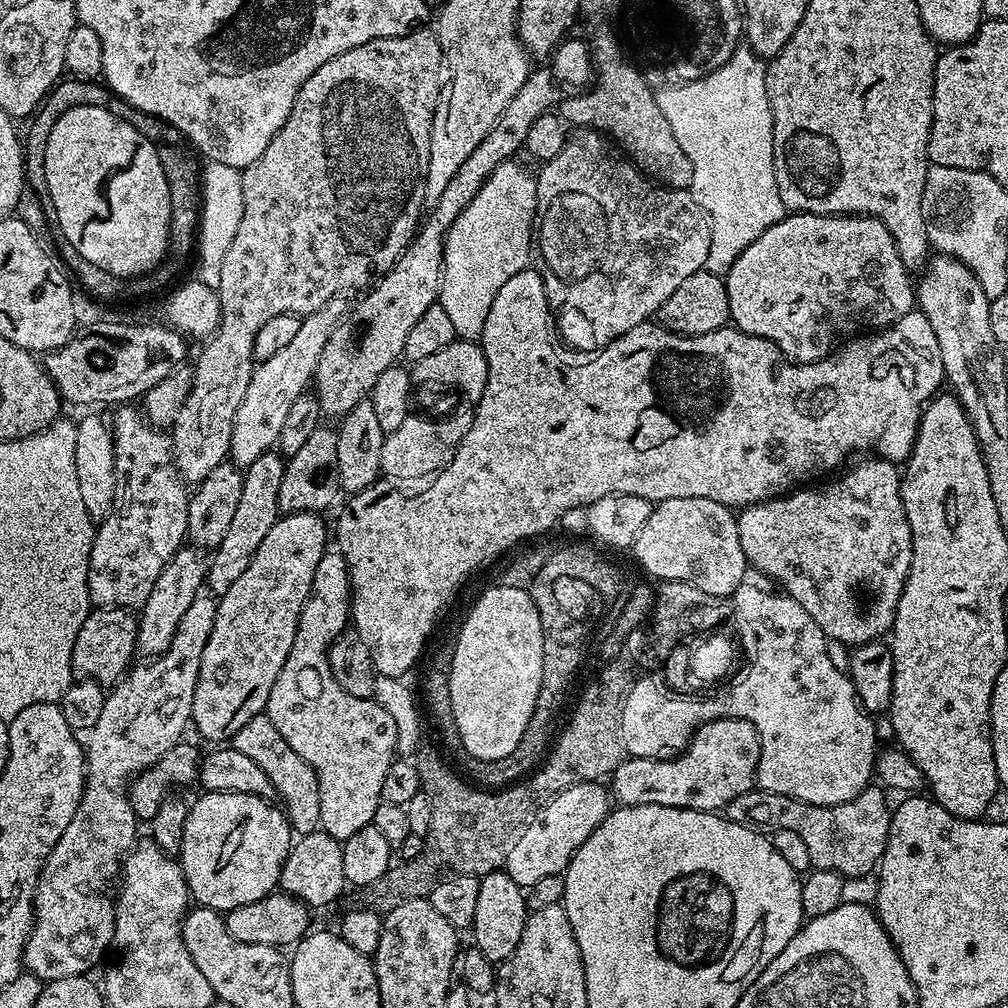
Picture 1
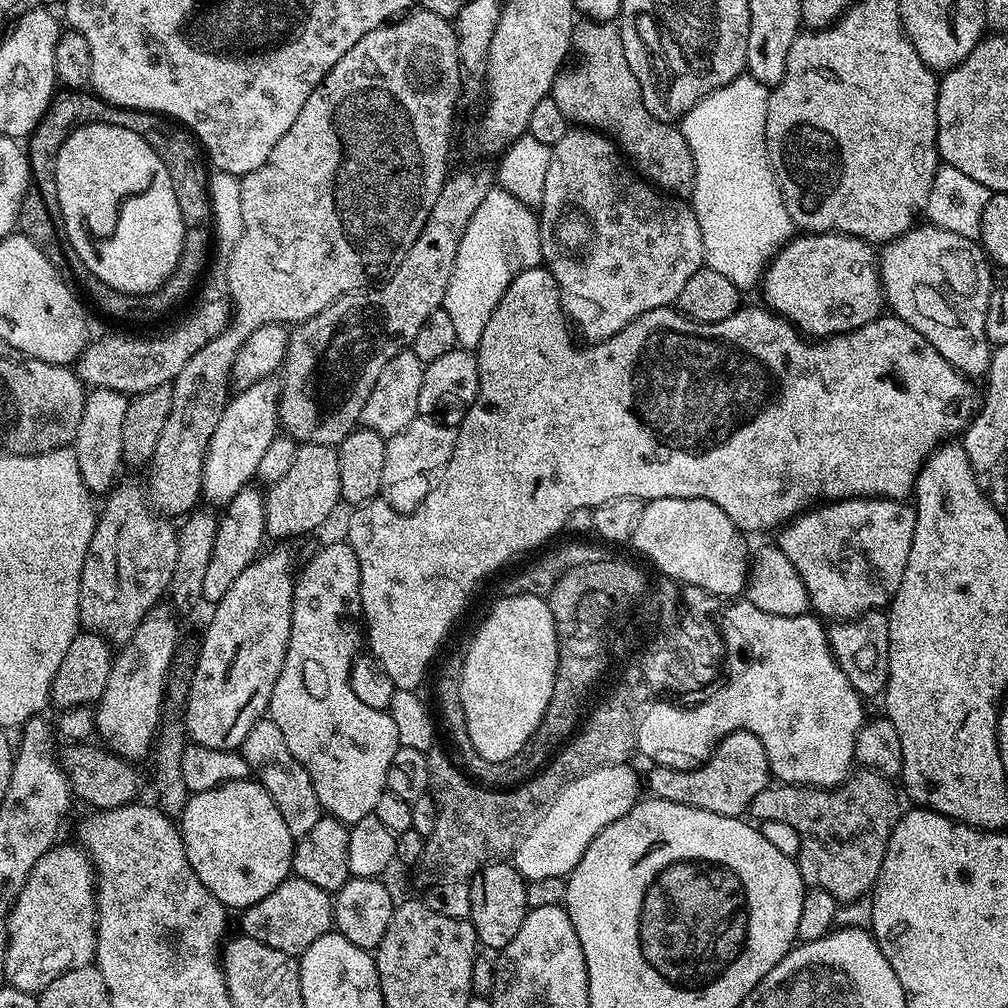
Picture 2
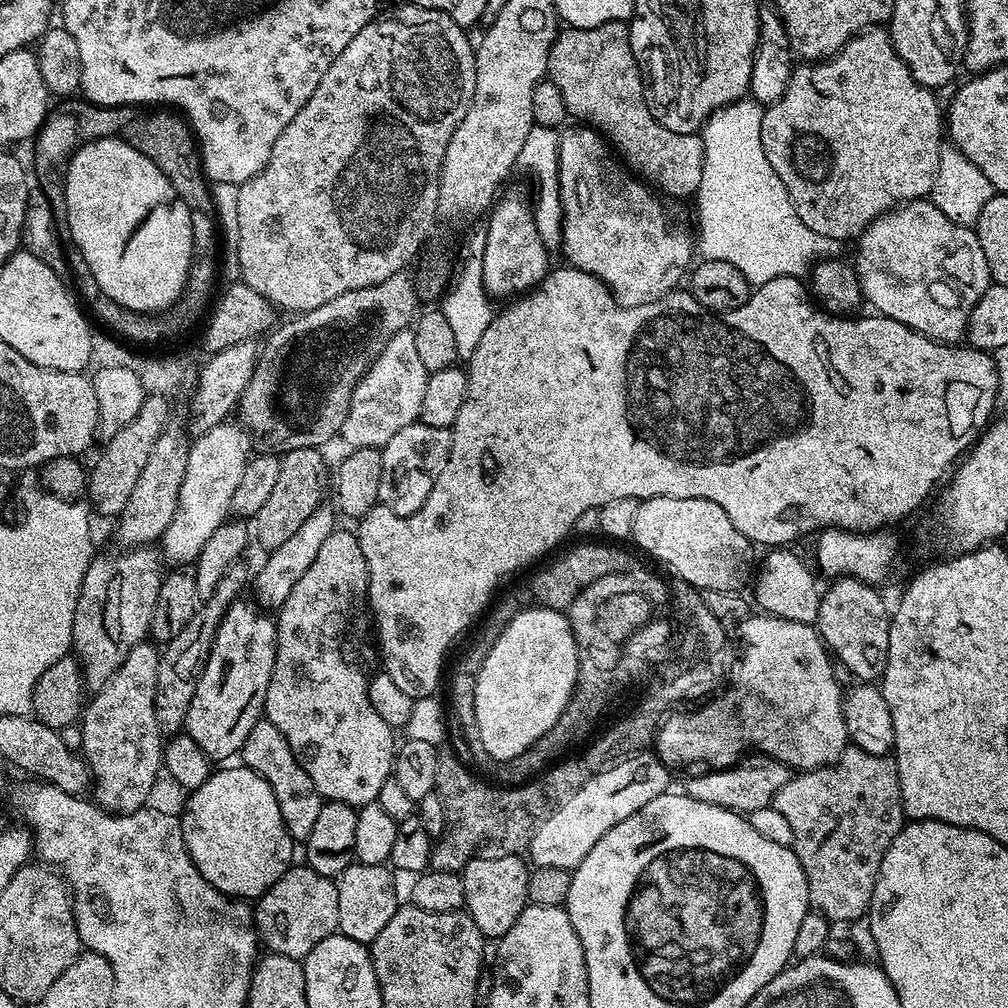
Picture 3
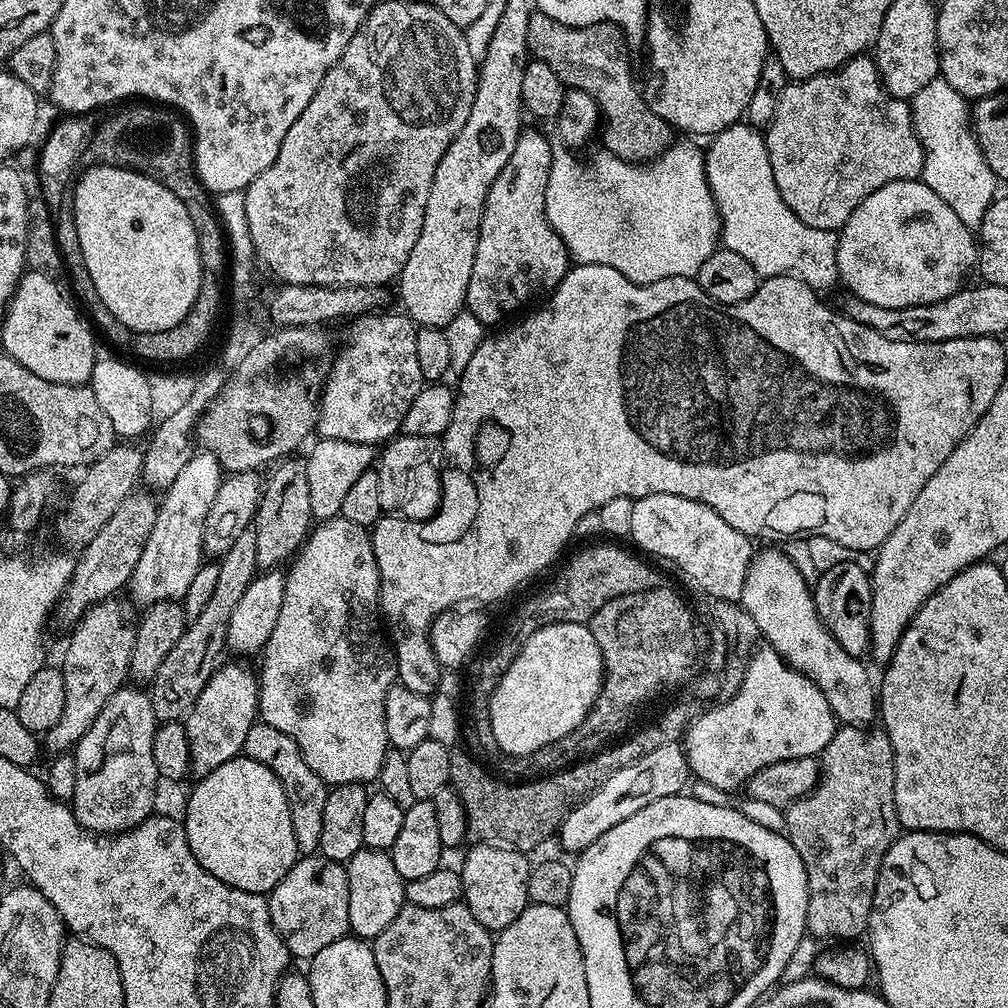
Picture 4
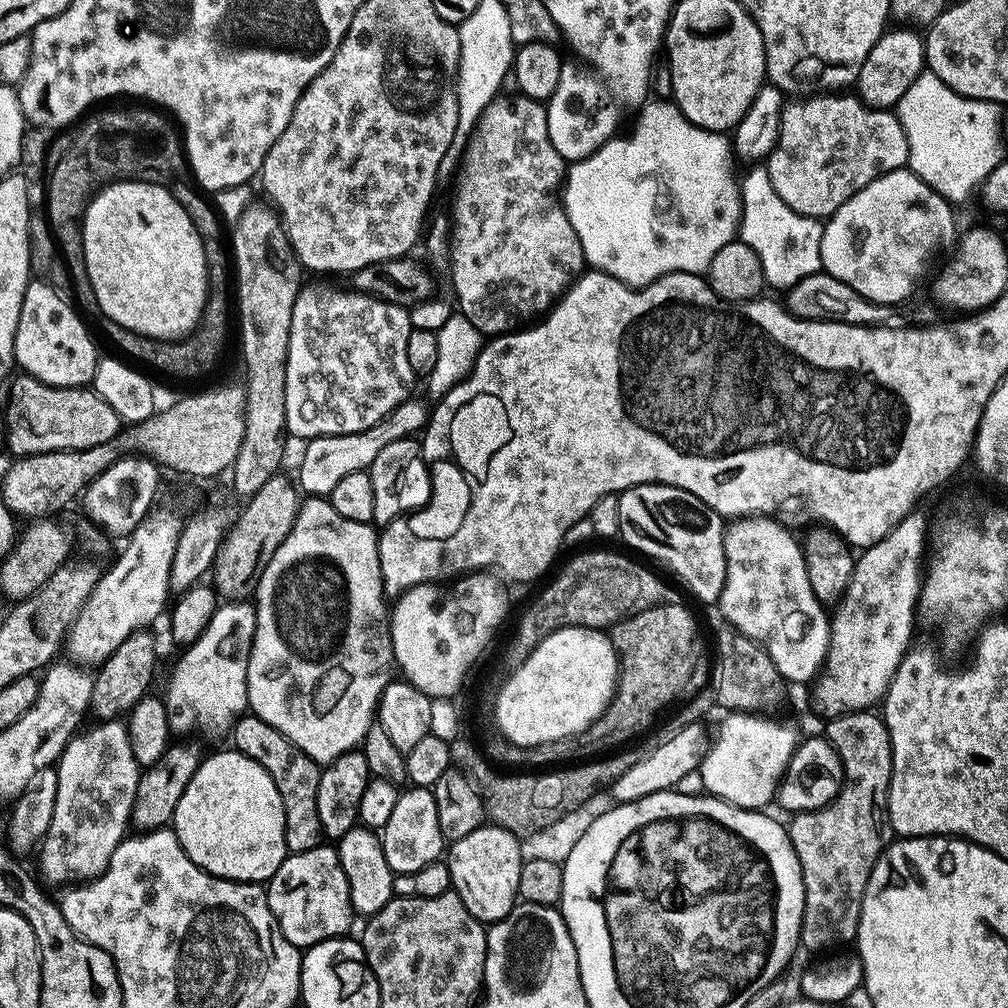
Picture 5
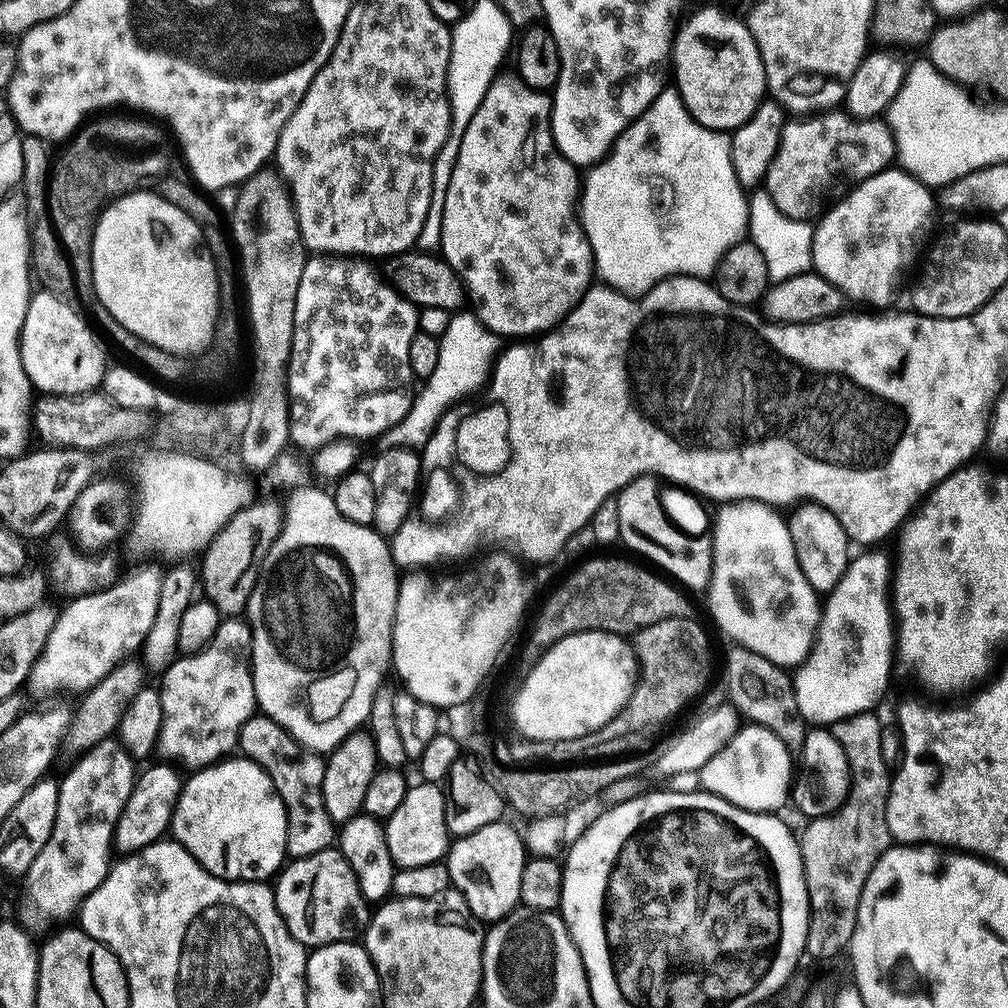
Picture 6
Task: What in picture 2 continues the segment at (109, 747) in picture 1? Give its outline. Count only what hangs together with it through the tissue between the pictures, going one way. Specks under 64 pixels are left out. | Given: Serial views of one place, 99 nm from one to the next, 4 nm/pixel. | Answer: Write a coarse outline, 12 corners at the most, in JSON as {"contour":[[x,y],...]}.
{"contour":[[49,848],[8,912],[7,987],[96,959],[96,873]]}

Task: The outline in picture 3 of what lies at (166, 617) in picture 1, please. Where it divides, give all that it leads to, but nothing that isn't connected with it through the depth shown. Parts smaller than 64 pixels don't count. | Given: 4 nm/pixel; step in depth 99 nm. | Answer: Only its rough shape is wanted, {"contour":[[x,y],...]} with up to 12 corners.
{"contour":[[141,642],[87,701],[79,751],[107,812],[145,807],[161,649]]}

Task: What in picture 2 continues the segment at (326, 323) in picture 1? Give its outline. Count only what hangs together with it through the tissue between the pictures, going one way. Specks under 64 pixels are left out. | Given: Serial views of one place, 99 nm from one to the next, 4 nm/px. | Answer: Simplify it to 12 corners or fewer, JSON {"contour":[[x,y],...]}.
{"contour":[[279,383],[229,399],[205,452],[201,495],[227,505],[278,434]]}

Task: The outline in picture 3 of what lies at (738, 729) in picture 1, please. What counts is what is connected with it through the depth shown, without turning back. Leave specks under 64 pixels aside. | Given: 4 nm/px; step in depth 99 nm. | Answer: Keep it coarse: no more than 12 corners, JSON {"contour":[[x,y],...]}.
{"contour":[[763,754],[692,774],[683,795],[741,814],[771,805],[793,769]]}

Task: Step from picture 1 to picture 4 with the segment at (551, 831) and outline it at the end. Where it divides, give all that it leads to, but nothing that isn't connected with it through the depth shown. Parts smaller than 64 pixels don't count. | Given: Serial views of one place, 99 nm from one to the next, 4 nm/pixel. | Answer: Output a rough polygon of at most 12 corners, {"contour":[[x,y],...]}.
{"contour":[[679,743],[606,778],[558,825],[583,852],[606,830],[689,780]]}

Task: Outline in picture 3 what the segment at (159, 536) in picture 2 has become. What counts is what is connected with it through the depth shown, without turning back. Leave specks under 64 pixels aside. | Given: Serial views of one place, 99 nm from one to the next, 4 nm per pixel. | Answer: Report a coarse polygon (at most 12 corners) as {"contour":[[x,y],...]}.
{"contour":[[161,553],[93,555],[72,648],[99,690],[149,635]]}

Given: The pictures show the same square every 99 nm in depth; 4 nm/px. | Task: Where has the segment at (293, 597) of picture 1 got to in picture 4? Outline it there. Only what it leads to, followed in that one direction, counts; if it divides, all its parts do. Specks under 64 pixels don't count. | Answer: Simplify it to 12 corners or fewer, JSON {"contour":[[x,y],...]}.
{"contour":[[247,663],[211,673],[183,721],[190,772],[244,751],[258,720]]}

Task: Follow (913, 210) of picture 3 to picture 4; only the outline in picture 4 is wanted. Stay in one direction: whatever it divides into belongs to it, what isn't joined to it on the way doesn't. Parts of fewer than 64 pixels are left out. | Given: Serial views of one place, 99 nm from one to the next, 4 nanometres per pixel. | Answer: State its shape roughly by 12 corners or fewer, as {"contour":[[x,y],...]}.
{"contour":[[923,179],[839,229],[838,280],[883,308],[942,302],[978,240]]}

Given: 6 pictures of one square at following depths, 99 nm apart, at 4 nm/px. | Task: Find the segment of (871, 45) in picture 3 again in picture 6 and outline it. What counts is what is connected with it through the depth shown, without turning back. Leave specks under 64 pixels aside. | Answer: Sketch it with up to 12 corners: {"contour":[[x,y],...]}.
{"contour":[[883,119],[785,123],[763,187],[815,221],[893,163]]}

